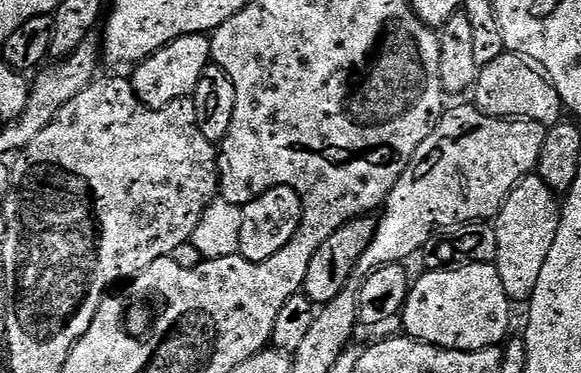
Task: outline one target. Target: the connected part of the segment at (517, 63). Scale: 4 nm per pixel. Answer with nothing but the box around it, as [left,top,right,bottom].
[474,53,565,127]

